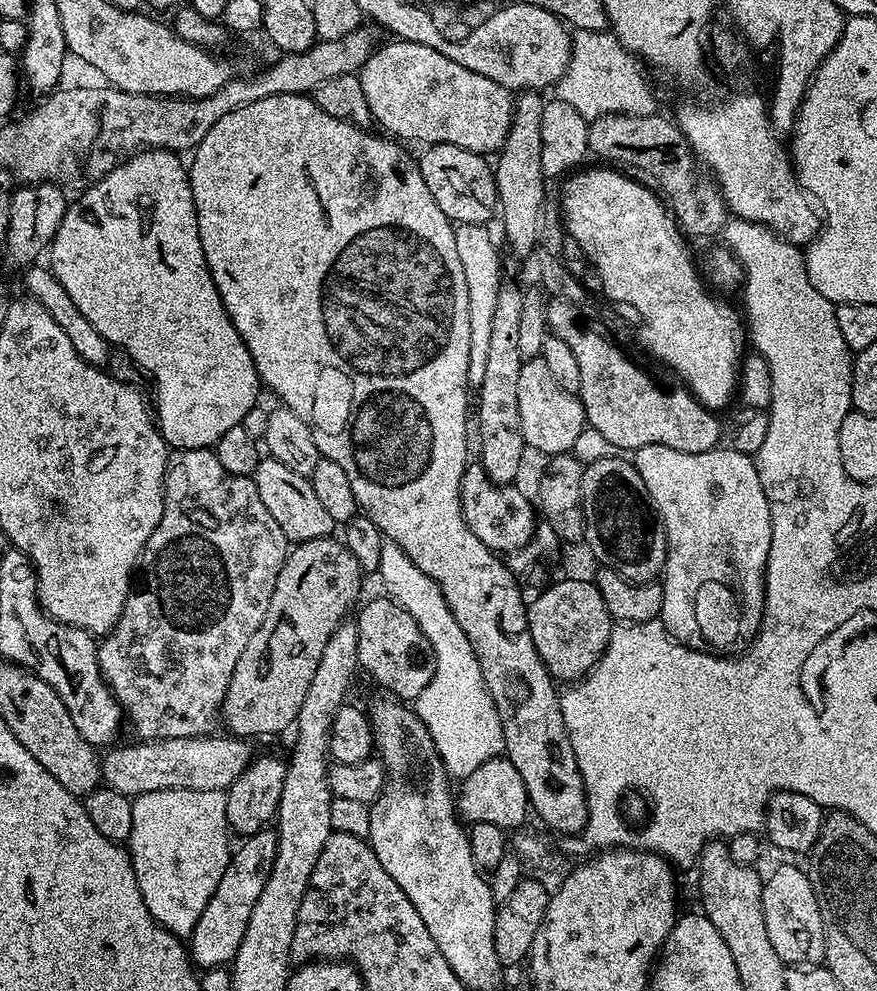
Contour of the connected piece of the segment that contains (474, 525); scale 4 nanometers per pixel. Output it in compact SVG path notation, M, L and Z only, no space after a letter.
M479 462L469 463L464 469L460 483L460 501L466 526L474 530L478 542L482 542L491 552L511 554L533 543L536 518L538 520L533 501L531 500L531 504L512 484L493 484Z

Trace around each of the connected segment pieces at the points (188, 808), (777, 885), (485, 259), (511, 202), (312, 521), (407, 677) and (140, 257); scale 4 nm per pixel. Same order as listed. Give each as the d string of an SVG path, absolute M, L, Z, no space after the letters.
M154 790L150 794L142 794L132 800L134 826L130 837L130 855L134 866L134 874L138 878L138 890L142 894L142 902L146 902L146 910L150 910L150 914L155 918L157 924L161 924L165 930L173 932L181 938L191 937L198 918L202 918L202 910L206 910L206 902L210 902L218 882L222 882L222 874L226 874L226 866L230 855L230 847L228 848L230 829L226 818L227 797L227 791L219 792L218 790Z
M784 864L777 872L766 876L762 890L762 914L766 914L766 931L770 934L770 942L785 966L816 966L824 960L826 934L822 914L803 867L800 869Z
M459 224L455 227L455 246L462 261L462 272L466 277L467 301L470 317L470 357L467 366L469 389L478 390L486 371L487 352L490 350L491 323L498 302L498 290L504 283L502 264L490 228L481 224Z
M524 90L515 97L510 130L494 160L498 220L504 223L504 240L516 256L533 255L540 238L540 221L546 211L546 177L542 170L542 110L546 100L540 96L543 95L539 91Z
M264 458L256 468L254 479L258 486L258 498L262 498L262 503L266 510L270 510L274 522L282 526L282 534L286 534L288 541L317 540L333 535L334 521L329 512L322 510L322 502L318 502L318 494L314 494L314 486L309 477L294 474L294 470L282 466L282 462Z
M380 594L377 600L362 608L354 616L358 634L357 665L363 671L365 668L384 687L385 693L401 702L415 701L416 696L430 686L430 678L434 678L436 663L426 634L418 622L414 622L414 618L410 618L410 614L406 614L406 610L387 595Z
M149 148L141 150L116 165L103 180L89 183L88 188L81 194L80 200L73 199L68 205L66 214L56 231L50 245L50 267L52 273L66 286L66 294L74 301L74 306L82 310L82 314L89 320L90 326L106 338L113 349L130 354L134 362L149 377L156 379L156 408L154 404L154 416L158 421L160 435L169 449L182 448L212 448L231 427L242 424L243 418L258 404L262 385L260 375L256 369L254 358L250 358L250 350L246 350L246 342L238 334L218 290L214 286L214 278L206 266L206 254L202 250L202 238L198 234L198 218L194 206L194 194L188 181L188 168L179 155L168 151L167 148Z

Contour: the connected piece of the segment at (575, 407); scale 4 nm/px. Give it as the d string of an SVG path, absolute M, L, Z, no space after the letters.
M540 355L525 359L522 374L518 374L518 418L522 424L522 438L529 449L545 452L545 457L571 453L572 447L586 427L584 404L579 395L562 390Z

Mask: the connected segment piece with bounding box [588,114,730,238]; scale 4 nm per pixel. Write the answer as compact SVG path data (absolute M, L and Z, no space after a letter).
M659 114L599 116L588 126L588 151L600 159L597 161L623 172L663 198L677 229L685 237L719 237L730 219L728 203L719 184L705 171L686 138L681 136L679 127L669 117L668 120Z

